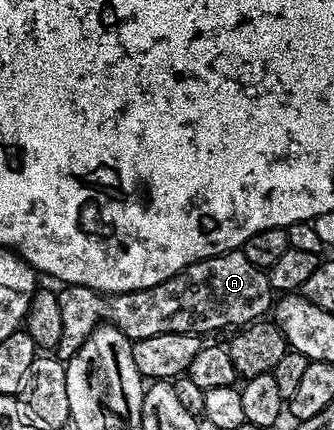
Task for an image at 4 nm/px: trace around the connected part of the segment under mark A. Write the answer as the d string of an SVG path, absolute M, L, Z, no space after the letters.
M240 250L225 252L219 256L204 258L200 262L189 264L184 271L178 272L172 278L144 290L103 295L88 286L67 284L59 287L57 294L60 298L63 333L60 336L60 346L56 349L56 355L63 362L72 359L80 350L80 346L88 342L90 335L103 321L116 325L132 342L144 338L156 338L156 334L188 334L189 332L207 334L206 332L218 332L221 328L233 329L235 326L253 324L271 311L276 300L276 293L270 286L267 269L252 266L252 262L248 262L248 258Z

